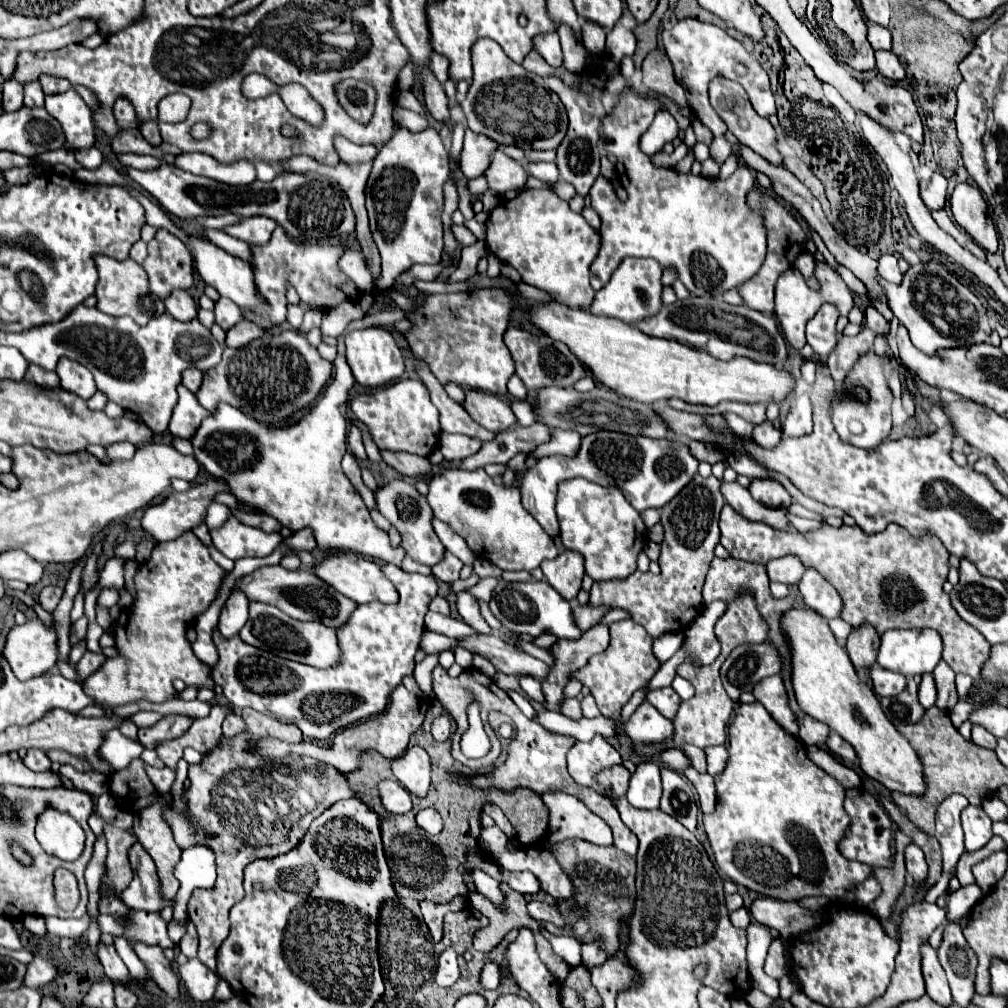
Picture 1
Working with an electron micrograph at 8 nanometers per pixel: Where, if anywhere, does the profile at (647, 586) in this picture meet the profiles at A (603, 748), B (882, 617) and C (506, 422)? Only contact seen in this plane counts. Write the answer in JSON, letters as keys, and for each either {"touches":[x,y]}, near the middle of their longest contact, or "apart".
{"A":"apart","B":{"touches":[718,523]},"C":"apart"}

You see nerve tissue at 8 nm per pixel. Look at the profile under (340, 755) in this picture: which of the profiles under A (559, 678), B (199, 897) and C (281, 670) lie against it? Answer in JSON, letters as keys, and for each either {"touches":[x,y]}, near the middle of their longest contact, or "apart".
{"A":"apart","B":{"touches":[319,761]},"C":{"touches":[377,714]}}

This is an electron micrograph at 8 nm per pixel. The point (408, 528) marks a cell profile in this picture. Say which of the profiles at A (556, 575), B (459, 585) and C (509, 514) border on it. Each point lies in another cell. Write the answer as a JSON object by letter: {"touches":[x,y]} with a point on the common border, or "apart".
{"A":"apart","B":"apart","C":{"touches":[429,505]}}

